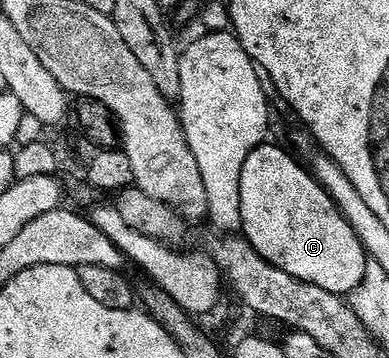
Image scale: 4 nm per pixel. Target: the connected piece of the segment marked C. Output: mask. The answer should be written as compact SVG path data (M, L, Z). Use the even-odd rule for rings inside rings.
M262 144L247 156L241 177L241 228L240 233L249 241L251 248L263 256L272 266L278 266L295 280L315 284L323 292L342 296L352 295L363 284L367 264L371 261L365 245L359 240L355 228L341 215L341 210L332 196L317 183L316 178L304 165L301 166L285 150Z

